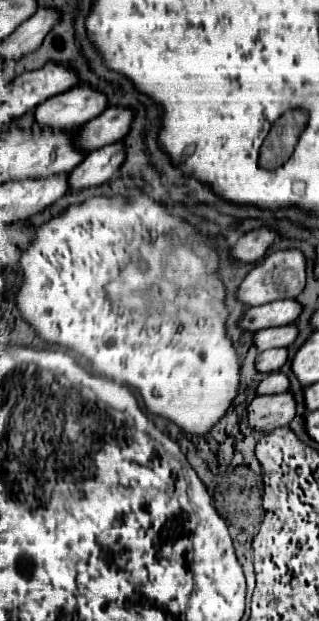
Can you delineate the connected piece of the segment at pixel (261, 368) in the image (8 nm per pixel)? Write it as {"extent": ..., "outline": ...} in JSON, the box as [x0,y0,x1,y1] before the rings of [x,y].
{"extent":[255,349,287,373],"outline":[[[267,349],[257,355],[255,369],[259,373],[273,373],[287,361],[287,349]]]}

